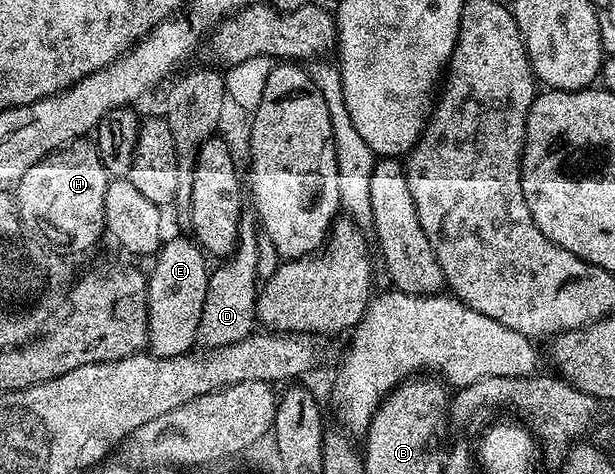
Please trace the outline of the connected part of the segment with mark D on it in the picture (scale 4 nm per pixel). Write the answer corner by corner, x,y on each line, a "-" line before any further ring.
244,214
238,223
238,245
222,263
219,263
222,265
218,269
215,267
211,271
202,321
198,327
198,340
206,343
207,349
217,350
235,344
255,331
260,291
260,279
256,270
259,231
259,221
253,215

